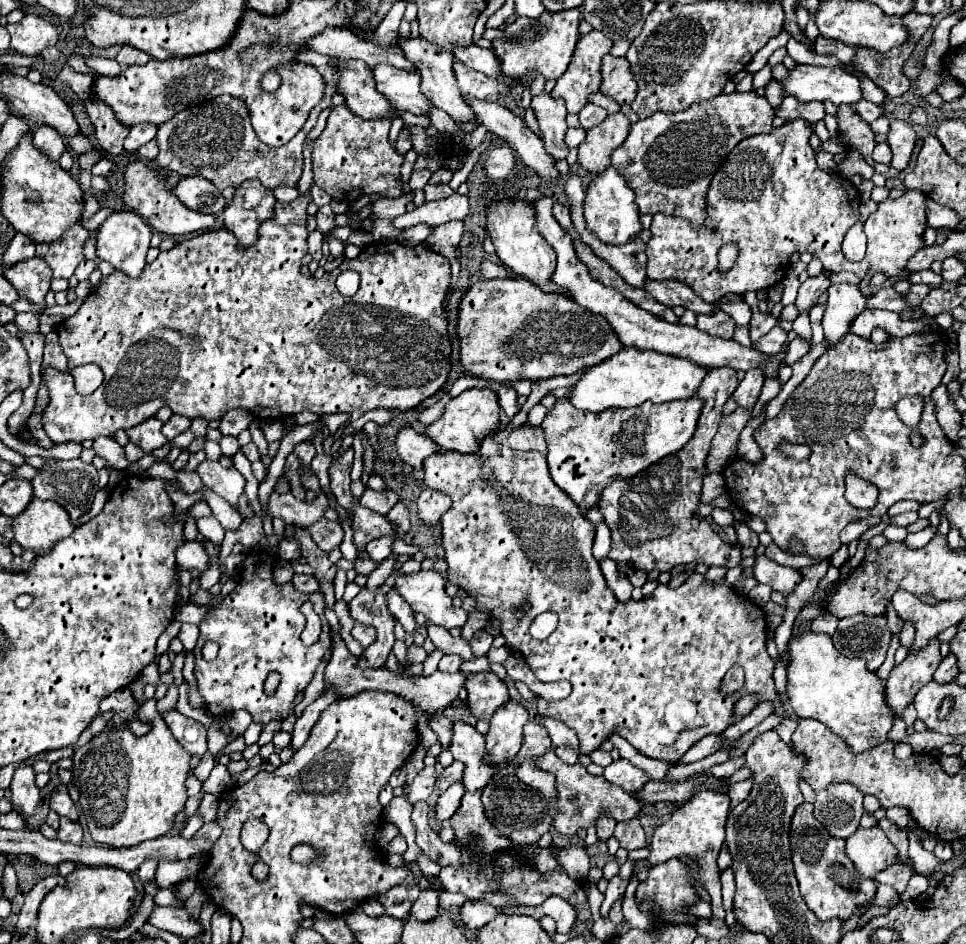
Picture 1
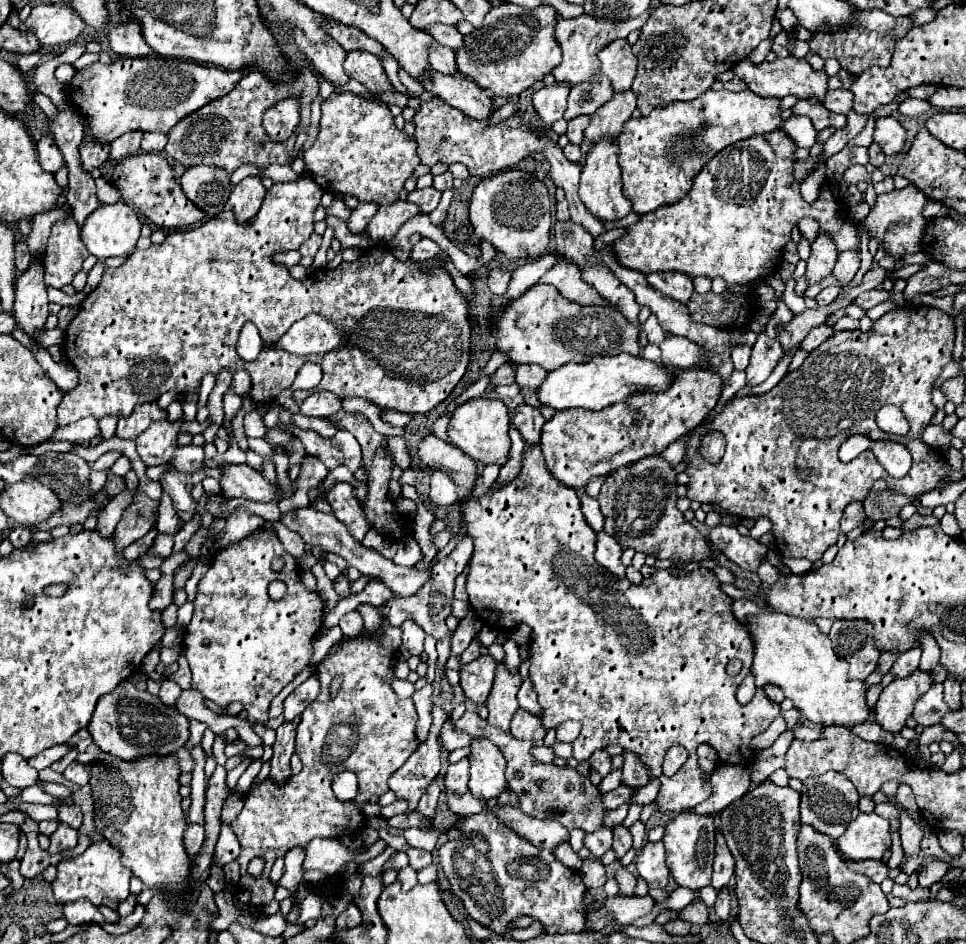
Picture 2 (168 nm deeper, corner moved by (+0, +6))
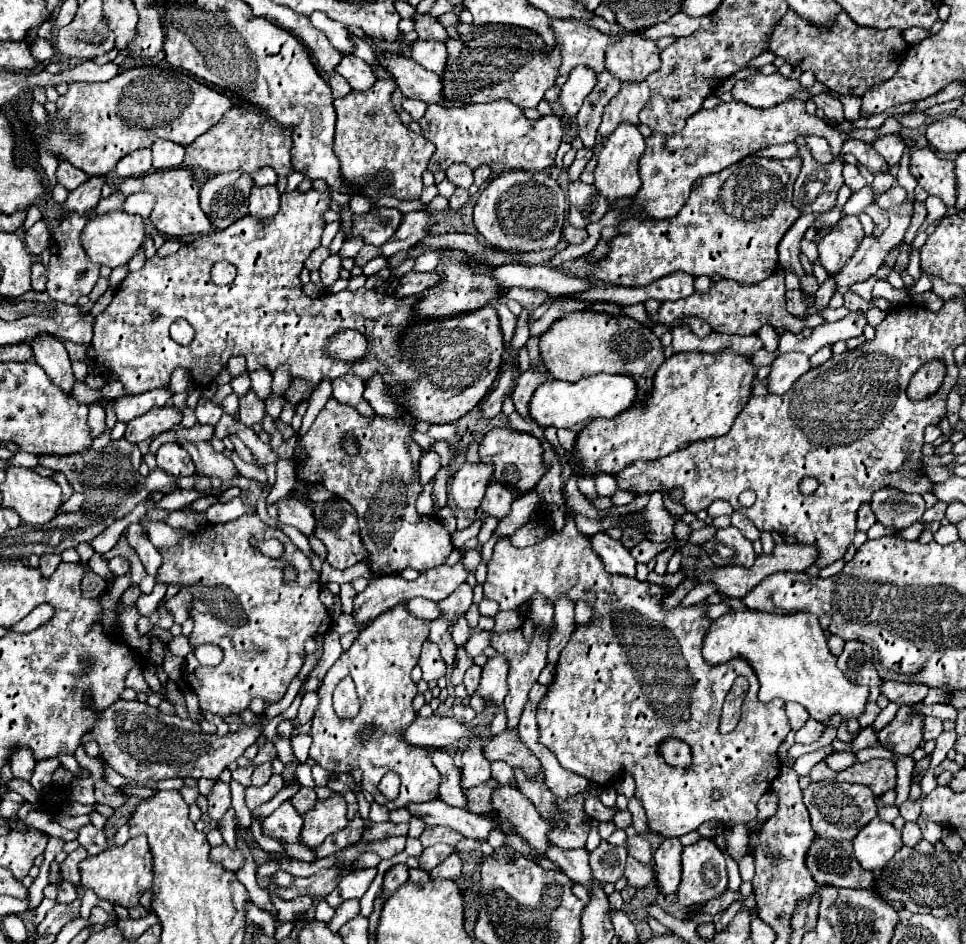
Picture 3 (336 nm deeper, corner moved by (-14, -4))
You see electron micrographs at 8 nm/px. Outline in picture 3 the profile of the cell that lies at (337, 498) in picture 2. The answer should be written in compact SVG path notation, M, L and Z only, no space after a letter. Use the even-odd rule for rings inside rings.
M332 498L316 504L314 516L320 524L320 528L316 528L316 538L320 538L328 548L326 560L330 566L346 570L368 556L360 538L358 516L346 500Z

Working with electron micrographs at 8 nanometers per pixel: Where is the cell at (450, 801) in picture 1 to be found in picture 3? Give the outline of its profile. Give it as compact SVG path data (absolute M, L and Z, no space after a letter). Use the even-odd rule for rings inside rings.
M480 740L468 742L462 754L462 788L470 790L474 786L488 782L490 778L492 778L490 762L482 754L482 742Z

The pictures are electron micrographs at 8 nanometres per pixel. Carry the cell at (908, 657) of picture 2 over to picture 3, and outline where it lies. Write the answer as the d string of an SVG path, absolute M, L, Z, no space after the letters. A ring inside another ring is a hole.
M888 680L882 684L882 694L888 696L888 700L896 702L896 704L914 704L914 702L922 702L924 696L928 694L928 686L926 684L908 684L908 682L894 682Z

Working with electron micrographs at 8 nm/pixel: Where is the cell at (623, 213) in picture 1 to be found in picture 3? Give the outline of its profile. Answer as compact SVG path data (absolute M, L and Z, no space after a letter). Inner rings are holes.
M620 124L612 136L606 140L600 156L598 156L598 164L594 170L594 186L598 190L598 194L602 198L606 198L608 204L616 204L622 198L634 198L642 186L642 180L638 176L638 160L644 154L644 136L640 134L640 130L636 126L628 126L628 124Z

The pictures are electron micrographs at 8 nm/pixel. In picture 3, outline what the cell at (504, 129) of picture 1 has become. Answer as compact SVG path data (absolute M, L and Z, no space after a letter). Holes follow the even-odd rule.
M384 54L378 56L378 60L396 78L396 84L406 98L448 106L448 100L442 94L442 78L438 74L420 68L420 64L416 64L412 58L402 58L398 54Z

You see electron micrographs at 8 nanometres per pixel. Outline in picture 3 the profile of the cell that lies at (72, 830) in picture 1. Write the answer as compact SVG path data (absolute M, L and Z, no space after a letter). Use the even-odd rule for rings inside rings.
M78 846L74 852L70 852L70 854L66 856L66 860L60 864L60 870L62 870L66 882L70 882L70 884L80 884L80 868L78 868L78 864L80 864L86 856L88 856L88 852L86 852L82 846Z

